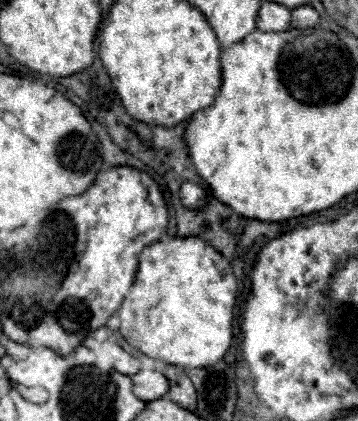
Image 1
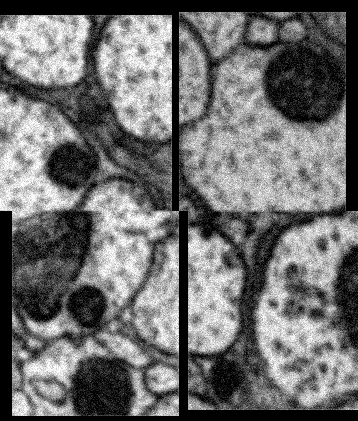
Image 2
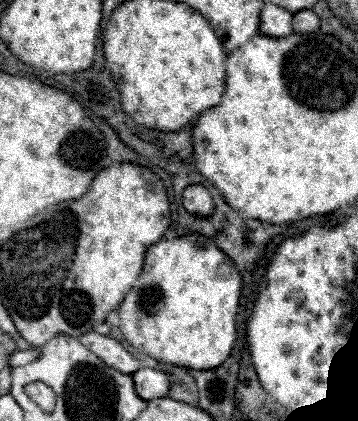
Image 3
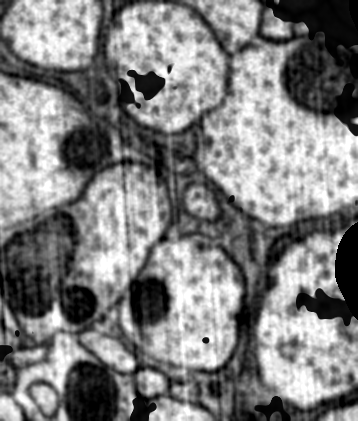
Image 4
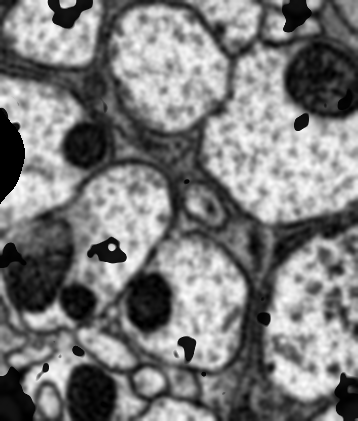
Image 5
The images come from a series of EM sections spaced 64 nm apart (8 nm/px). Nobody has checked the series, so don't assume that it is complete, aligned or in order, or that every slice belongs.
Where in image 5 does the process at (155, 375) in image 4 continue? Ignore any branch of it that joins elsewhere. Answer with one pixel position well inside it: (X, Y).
(148, 381)

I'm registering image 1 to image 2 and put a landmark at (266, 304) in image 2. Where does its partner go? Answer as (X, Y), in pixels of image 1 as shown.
(258, 316)

